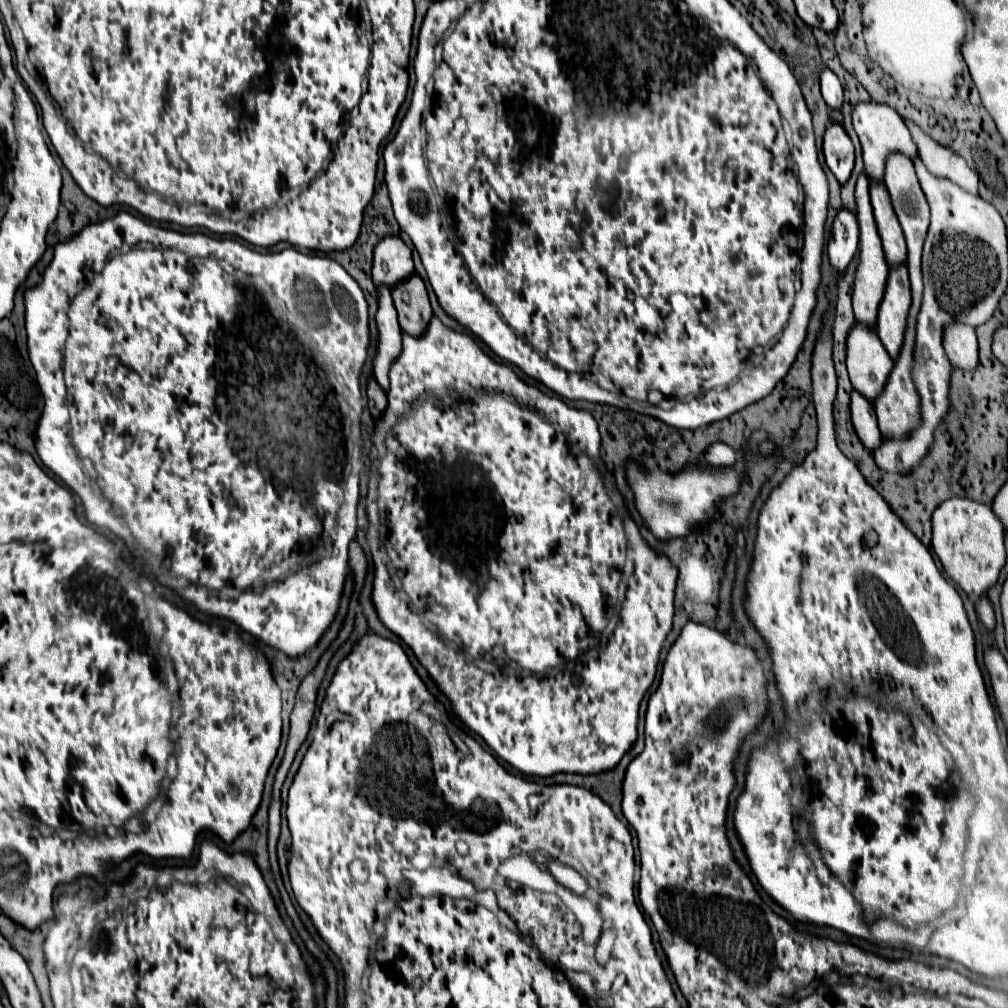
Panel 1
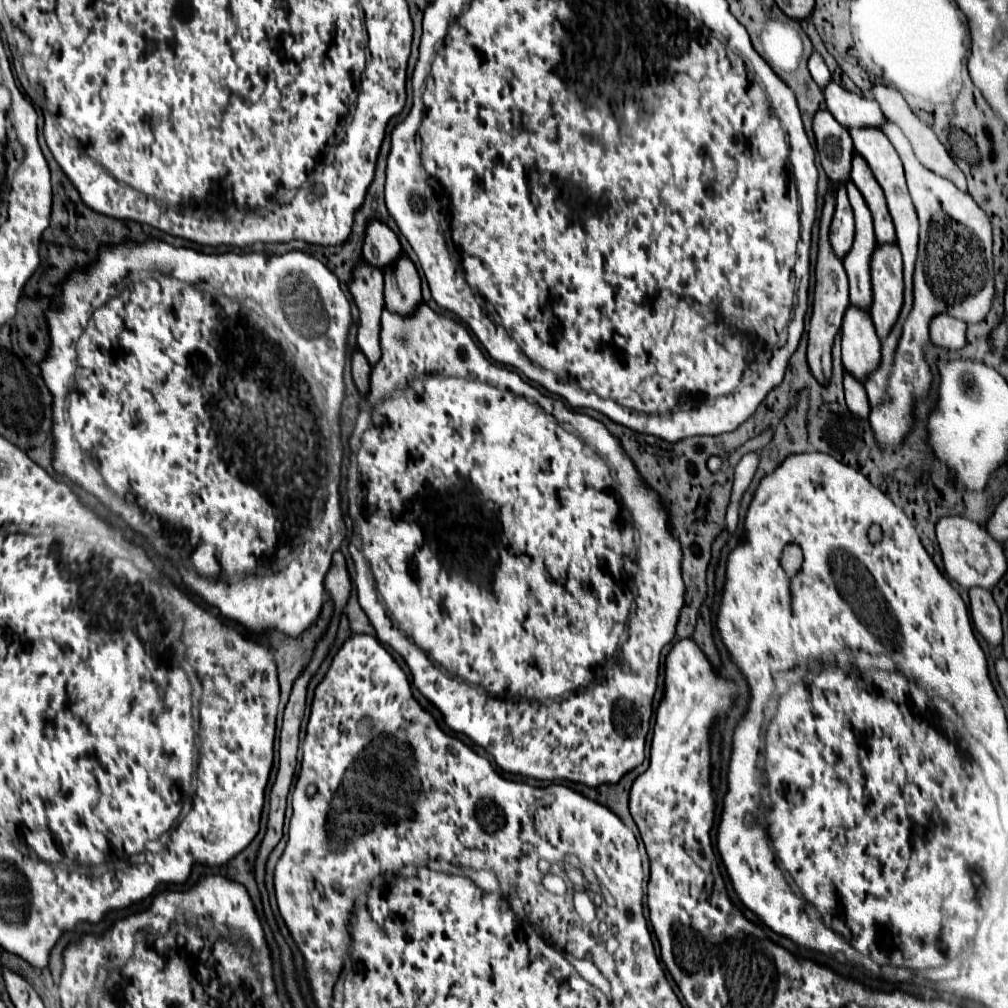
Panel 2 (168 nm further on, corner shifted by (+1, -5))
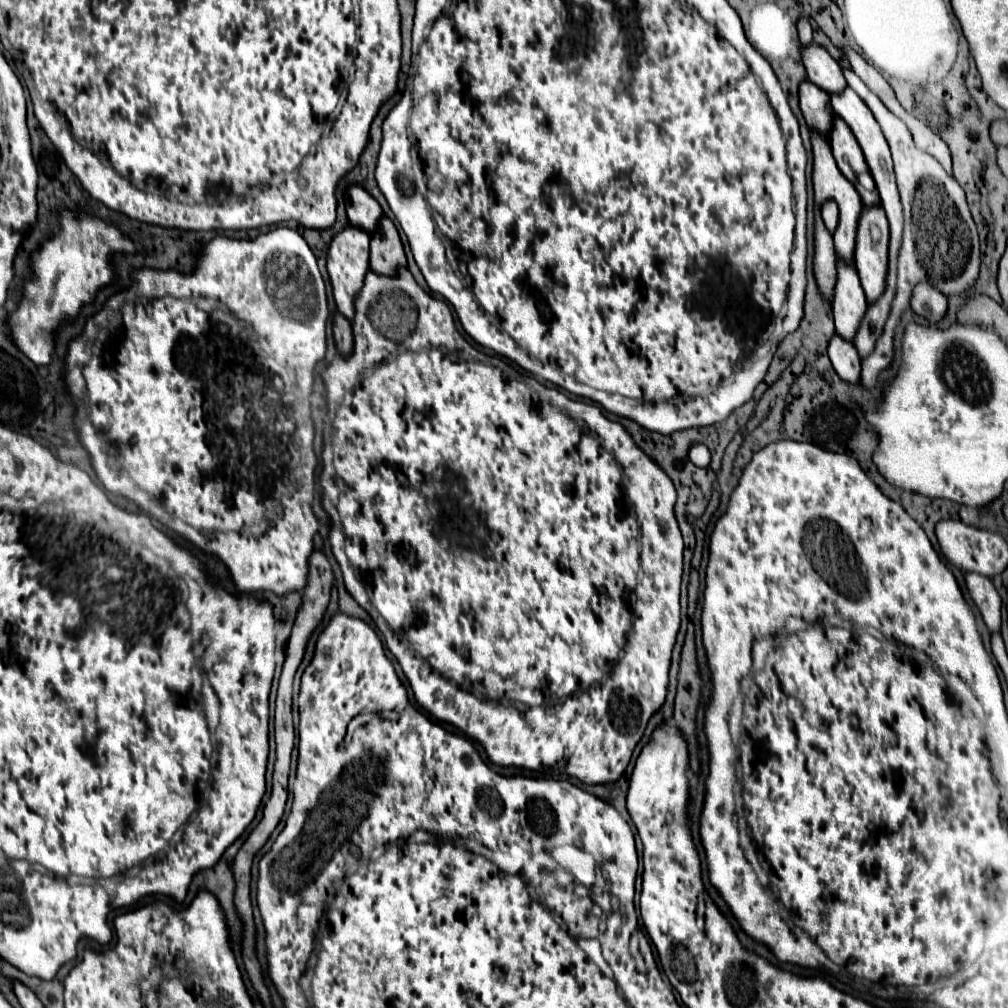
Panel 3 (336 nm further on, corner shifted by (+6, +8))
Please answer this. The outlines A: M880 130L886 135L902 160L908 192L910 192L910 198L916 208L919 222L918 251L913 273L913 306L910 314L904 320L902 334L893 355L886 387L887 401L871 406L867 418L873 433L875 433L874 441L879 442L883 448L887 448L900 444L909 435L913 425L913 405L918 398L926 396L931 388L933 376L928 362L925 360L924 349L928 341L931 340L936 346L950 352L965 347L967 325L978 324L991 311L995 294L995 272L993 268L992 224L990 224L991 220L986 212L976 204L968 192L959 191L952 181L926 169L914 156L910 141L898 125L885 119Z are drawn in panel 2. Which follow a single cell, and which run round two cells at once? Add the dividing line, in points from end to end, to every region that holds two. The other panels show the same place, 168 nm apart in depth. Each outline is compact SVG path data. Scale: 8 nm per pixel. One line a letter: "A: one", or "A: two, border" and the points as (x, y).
A: two, border (967, 324), (946, 312), (939, 312), (929, 321), (929, 339)

